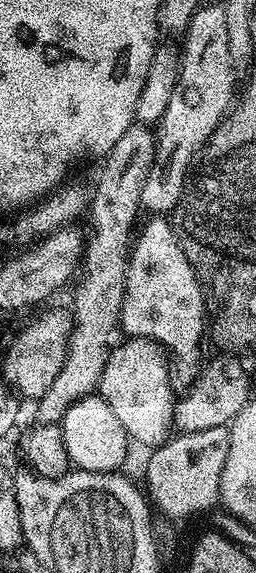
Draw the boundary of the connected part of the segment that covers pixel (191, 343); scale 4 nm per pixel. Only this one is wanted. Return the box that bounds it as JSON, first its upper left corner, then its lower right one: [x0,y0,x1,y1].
[122,217,206,393]

